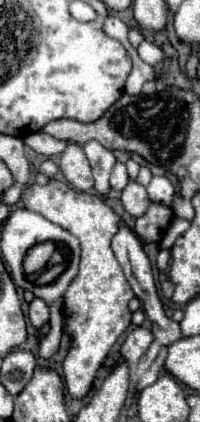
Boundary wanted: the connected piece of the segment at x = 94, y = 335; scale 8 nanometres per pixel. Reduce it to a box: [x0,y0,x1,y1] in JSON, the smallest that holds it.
[21,180,135,398]

